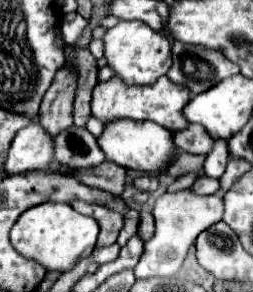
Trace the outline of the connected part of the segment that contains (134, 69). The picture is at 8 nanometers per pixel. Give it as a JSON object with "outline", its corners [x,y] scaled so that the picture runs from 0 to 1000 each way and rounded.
{"outline":[[[470,75],[431,96],[407,123],[407,178],[423,226],[439,226],[494,288],[605,288],[676,233],[676,144],[628,110],[605,110],[581,82]]]}

